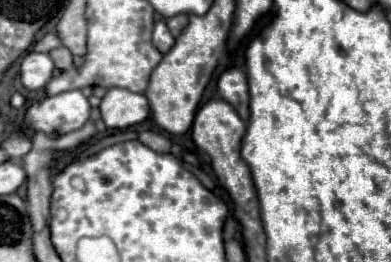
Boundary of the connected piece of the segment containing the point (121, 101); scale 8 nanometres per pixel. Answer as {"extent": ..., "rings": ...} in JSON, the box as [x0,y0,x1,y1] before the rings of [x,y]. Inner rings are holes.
{"extent":[100,87,150,129],"rings":[[[112,87],[100,103],[100,113],[110,129],[126,129],[142,123],[150,115],[148,99],[142,93]]]}

